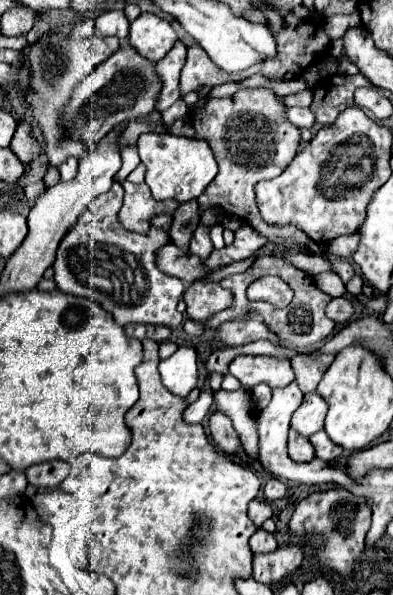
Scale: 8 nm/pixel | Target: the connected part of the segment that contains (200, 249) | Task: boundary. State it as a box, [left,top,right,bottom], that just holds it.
[189,224,213,258]

